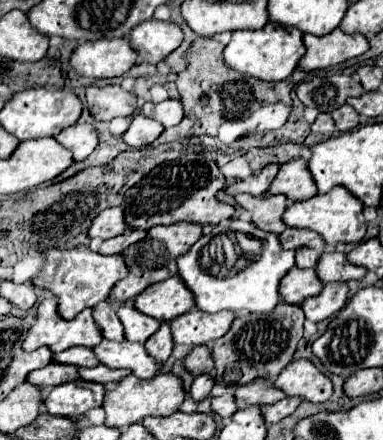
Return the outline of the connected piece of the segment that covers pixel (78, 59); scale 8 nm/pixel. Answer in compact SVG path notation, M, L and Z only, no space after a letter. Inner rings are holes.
M127 38L95 40L77 46L71 56L71 66L91 78L123 76L137 62L137 52Z

